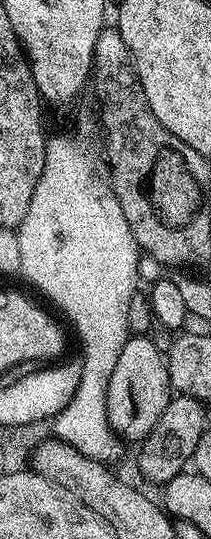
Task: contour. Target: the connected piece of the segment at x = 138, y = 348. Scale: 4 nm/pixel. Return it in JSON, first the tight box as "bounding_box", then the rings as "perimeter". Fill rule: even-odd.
{"bounding_box":[107,335,173,441],"perimeter":[[[147,335],[128,338],[127,344],[121,349],[121,357],[117,357],[117,369],[113,369],[113,377],[109,377],[107,412],[113,430],[127,441],[146,439],[172,398],[173,390],[164,352],[159,352],[158,345]]]}

